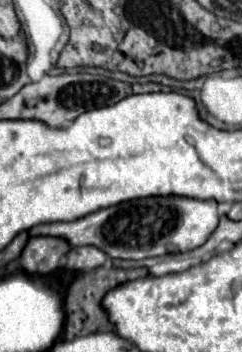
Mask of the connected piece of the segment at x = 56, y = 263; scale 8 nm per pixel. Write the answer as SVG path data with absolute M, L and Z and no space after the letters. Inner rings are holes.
M37 236L29 238L27 246L19 256L19 264L27 274L47 276L61 266L61 260L69 252L69 244L61 238L51 236Z

